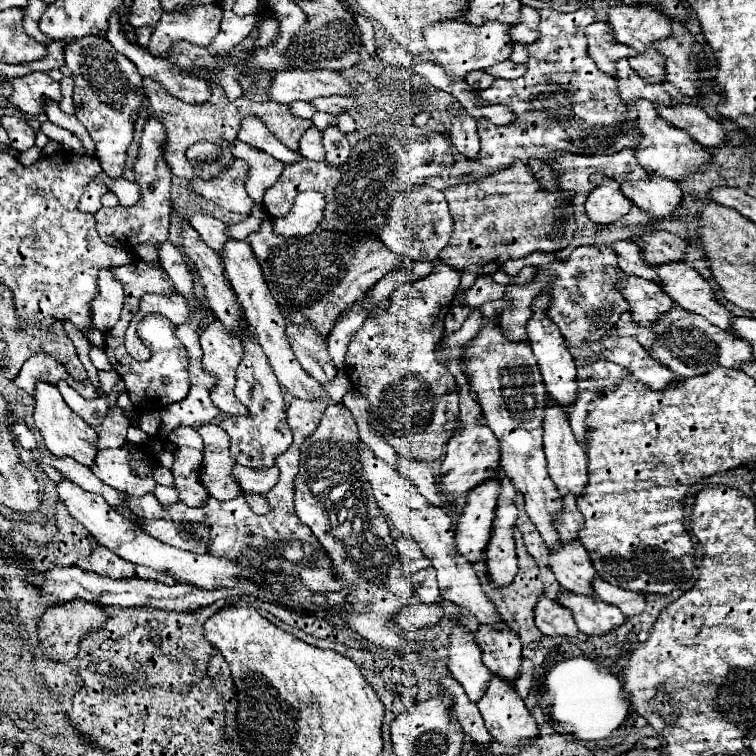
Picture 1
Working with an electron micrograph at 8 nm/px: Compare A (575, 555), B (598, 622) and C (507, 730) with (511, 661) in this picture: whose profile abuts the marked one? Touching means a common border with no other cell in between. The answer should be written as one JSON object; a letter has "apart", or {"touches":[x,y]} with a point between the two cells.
{"A":"apart","B":"apart","C":{"touches":[503,681]}}

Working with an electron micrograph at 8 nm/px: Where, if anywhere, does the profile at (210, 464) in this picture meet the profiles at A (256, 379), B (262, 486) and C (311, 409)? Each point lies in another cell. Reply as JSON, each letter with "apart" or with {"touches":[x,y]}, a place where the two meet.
{"A":{"touches":[229,442]},"B":{"touches":[236,479]},"C":{"touches":[224,500]}}

